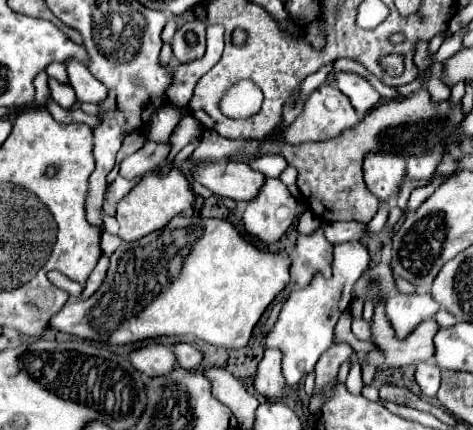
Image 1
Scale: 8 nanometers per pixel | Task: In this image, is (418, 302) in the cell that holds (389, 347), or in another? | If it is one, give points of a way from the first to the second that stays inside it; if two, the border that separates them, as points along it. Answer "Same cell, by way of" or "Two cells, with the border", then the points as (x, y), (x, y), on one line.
Two cells, with the border (384, 301), (385, 316), (388, 316), (389, 322), (392, 323), (397, 338), (407, 338), (420, 323), (433, 319)

